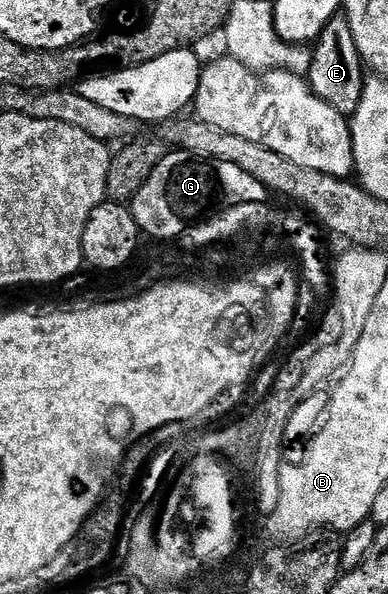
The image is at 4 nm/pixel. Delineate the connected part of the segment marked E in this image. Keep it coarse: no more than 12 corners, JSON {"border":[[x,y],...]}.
{"border":[[344,16],[325,23],[312,47],[307,81],[351,116],[367,66]]}

